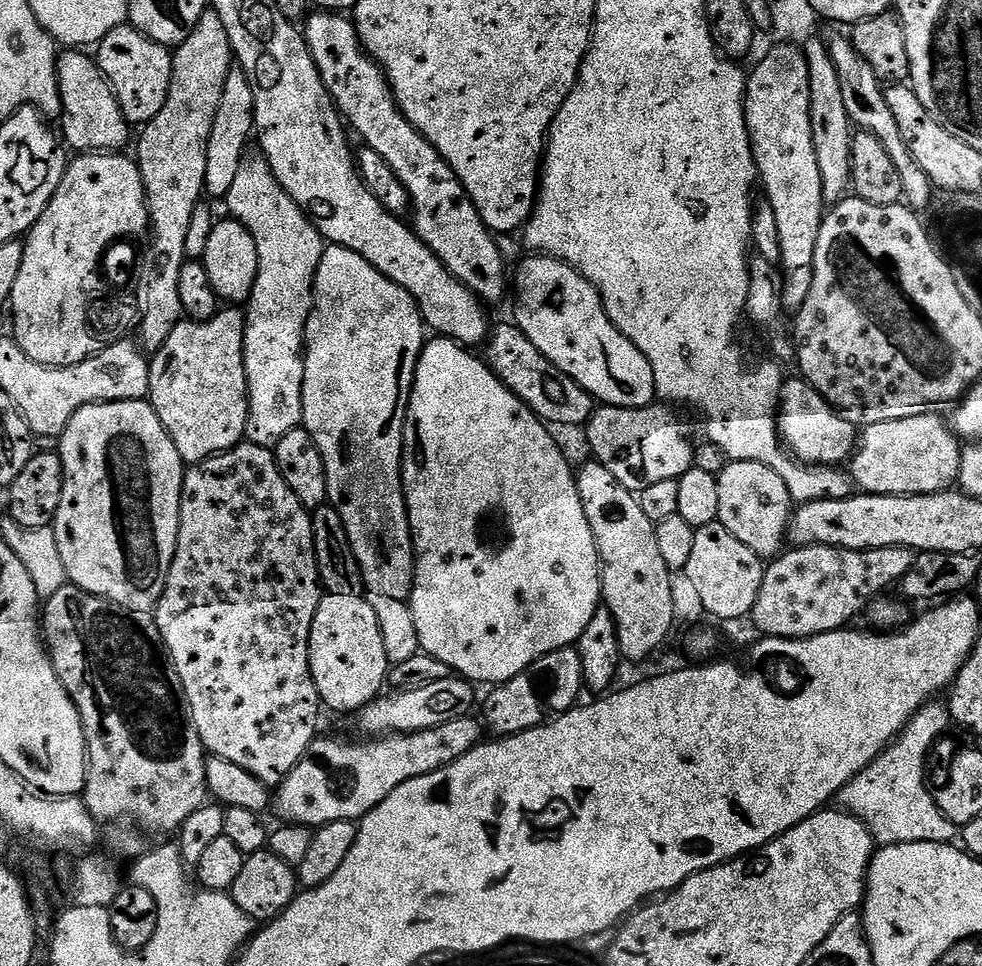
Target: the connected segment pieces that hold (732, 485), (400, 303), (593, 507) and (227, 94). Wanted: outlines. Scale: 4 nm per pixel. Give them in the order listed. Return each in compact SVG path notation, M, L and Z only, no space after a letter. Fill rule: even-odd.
M728 460L718 473L718 522L754 550L762 558L775 558L780 555L788 535L788 519L792 517L794 501L786 482L770 466L761 460Z
M328 244L322 254L322 262L318 262L316 267L316 279L312 282L312 309L308 315L308 321L304 327L304 381L302 382L302 414L304 419L302 427L308 431L310 438L314 438L314 442L318 446L318 450L322 454L322 462L326 466L326 482L328 483L328 500L332 507L338 510L338 514L342 518L342 522L346 526L346 534L350 538L350 546L354 550L354 558L360 567L362 584L368 592L374 594L387 594L389 598L398 598L402 601L407 601L412 595L412 579L416 576L416 547L412 544L412 531L410 530L410 522L408 521L408 507L406 506L406 498L404 497L404 477L402 469L404 466L404 416L408 413L408 395L412 393L412 380L416 376L416 363L420 361L420 351L424 349L426 343L426 325L424 317L420 315L420 308L416 305L416 300L404 287L397 281L387 277L367 260L365 256L356 252L354 249L348 248L342 244Z
M592 458L589 461L589 464L578 468L576 485L582 498L582 510L586 510L586 518L590 522L590 530L594 534L594 542L600 555L602 604L614 618L621 657L625 661L644 660L647 656L654 655L667 642L668 635L672 632L672 623L676 620L676 596L672 593L674 574L662 558L655 523L646 518L639 495L629 485L614 478L614 474L610 474L610 470L606 470L606 466L599 460Z
M234 66L228 71L226 86L222 98L218 102L218 110L214 118L214 126L210 130L208 149L206 150L206 182L205 193L210 197L227 197L230 185L234 183L234 174L238 174L238 166L244 161L248 144L248 135L253 135L256 126L254 114L254 90L248 81L244 69Z

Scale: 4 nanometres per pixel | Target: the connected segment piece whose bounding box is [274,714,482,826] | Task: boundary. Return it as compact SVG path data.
M469 714L466 716L459 716L456 720L451 720L442 725L441 728L427 728L421 732L409 732L407 734L384 734L379 738L364 738L361 744L355 744L352 740L323 740L317 738L312 741L312 745L308 747L308 755L301 758L298 766L294 766L294 770L290 770L288 777L278 785L274 792L274 812L281 817L279 818L284 822L291 822L294 824L303 824L305 826L323 826L330 822L342 822L343 820L351 820L359 822L363 820L364 816L370 810L374 810L374 806L378 806L390 794L394 794L394 790L398 786L402 786L402 782L410 782L410 778L418 778L430 774L439 768L445 768L450 762L454 762L458 758L462 758L462 754L472 751L477 744L481 743L482 736L480 736L480 728L482 732L482 724L479 719L475 720L475 715Z

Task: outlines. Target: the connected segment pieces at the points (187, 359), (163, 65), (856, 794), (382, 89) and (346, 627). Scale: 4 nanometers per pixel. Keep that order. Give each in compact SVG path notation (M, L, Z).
M224 306L209 320L181 322L174 326L163 346L151 357L147 399L170 434L178 454L189 465L236 447L245 439L248 426L248 383L244 369L244 312Z
M121 26L110 30L98 45L98 63L111 84L125 120L143 126L162 110L172 81L173 53L165 45L144 36L137 28Z
M947 703L924 704L912 715L911 722L905 726L898 739L889 744L879 758L870 762L862 774L855 776L838 793L839 807L851 816L857 816L870 830L877 845L910 842L947 844L957 839L957 825L951 824L942 814L937 797L928 793L928 784L924 781L928 751L947 730L948 724L950 725L950 713Z
M316 10L302 24L304 41L314 58L314 66L318 66L318 74L326 90L332 95L332 101L336 103L341 117L350 125L351 131L353 133L356 131L364 139L363 143L373 148L391 166L394 174L402 182L402 186L408 192L410 212L413 212L410 224L415 228L416 235L426 242L426 246L434 250L434 254L446 266L446 270L450 270L450 274L457 276L467 288L472 289L481 301L489 305L498 303L504 296L504 256L496 245L497 237L484 224L472 199L464 195L462 182L442 158L442 154L438 154L435 146L404 117L396 104L392 87L384 77L384 69L360 47L355 23L344 16L347 15L337 14L332 10Z
M332 590L327 594L321 595L320 605L314 614L314 626L310 630L310 646L308 647L308 657L310 658L310 670L314 678L314 686L318 686L318 694L320 695L321 705L325 709L328 708L332 712L353 712L359 713L373 700L377 699L385 691L386 681L388 678L389 662L386 658L386 646L382 646L382 630L378 626L378 614L374 614L374 606L370 606L370 602L363 596L356 596L355 591L352 590Z

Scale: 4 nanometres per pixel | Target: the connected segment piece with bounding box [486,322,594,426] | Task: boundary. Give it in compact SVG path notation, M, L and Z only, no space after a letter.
M515 323L500 324L497 328L495 325L486 341L487 348L486 360L496 377L541 420L552 426L556 423L587 425L594 411L592 395L577 380L550 363Z

